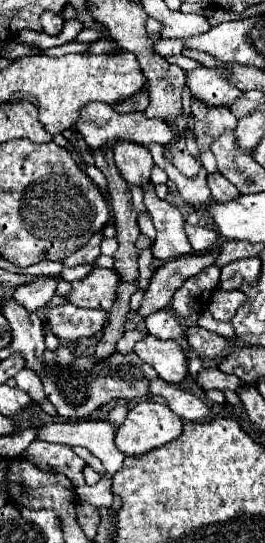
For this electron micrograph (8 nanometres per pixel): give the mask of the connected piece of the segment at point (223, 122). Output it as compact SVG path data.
M192 100L192 118L198 150L210 150L210 144L226 130L238 126L238 118L228 108L208 108L198 100Z

